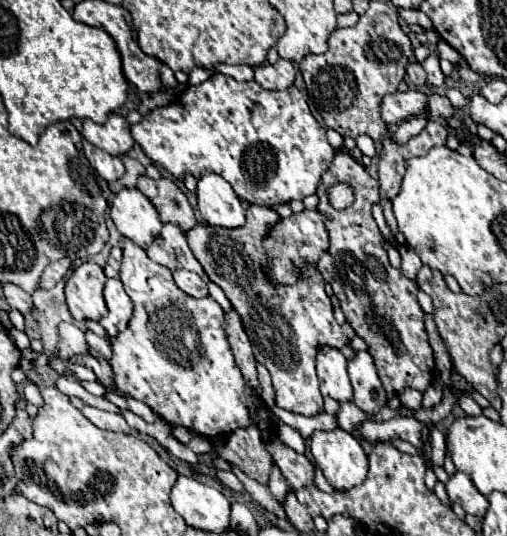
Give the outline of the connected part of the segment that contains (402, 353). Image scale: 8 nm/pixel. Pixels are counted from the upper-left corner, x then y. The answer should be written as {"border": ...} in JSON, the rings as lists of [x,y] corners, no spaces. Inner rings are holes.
{"border":[[[345,147],[337,149],[335,159],[327,173],[323,173],[317,189],[319,205],[317,211],[325,217],[331,247],[329,253],[335,259],[335,281],[333,291],[341,303],[347,323],[359,337],[369,343],[369,353],[375,359],[377,373],[389,397],[399,395],[405,387],[425,391],[433,379],[435,361],[427,341],[423,325],[423,309],[409,287],[417,287],[415,281],[407,279],[401,269],[393,269],[387,259],[387,241],[383,239],[371,207],[379,203],[379,181],[373,179],[361,163],[357,163]],[[335,183],[349,183],[355,189],[355,201],[343,211],[335,211],[327,201],[327,189]]]}

